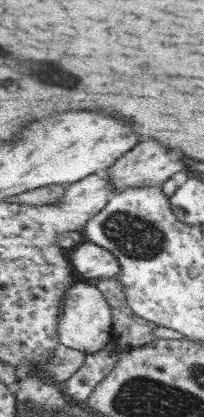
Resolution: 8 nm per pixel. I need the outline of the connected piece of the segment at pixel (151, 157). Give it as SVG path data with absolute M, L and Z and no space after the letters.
M145 140L127 151L104 172L113 183L113 192L119 192L126 187L160 185L181 168L183 164L169 160L167 150L161 144Z

